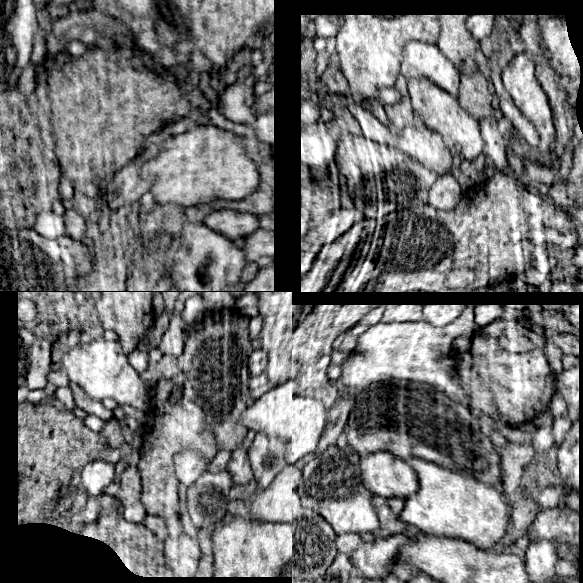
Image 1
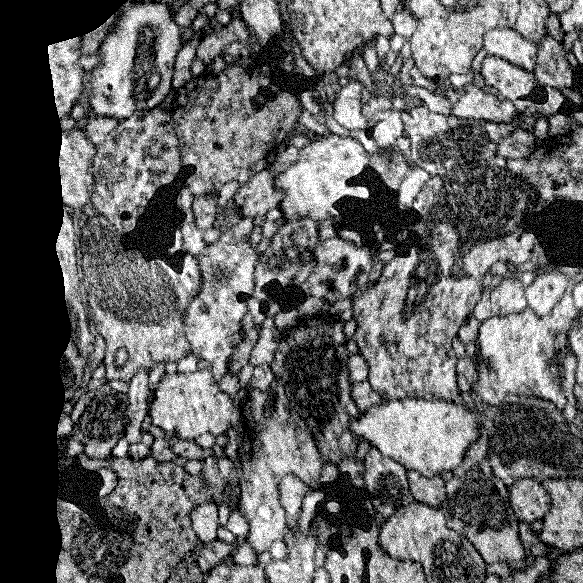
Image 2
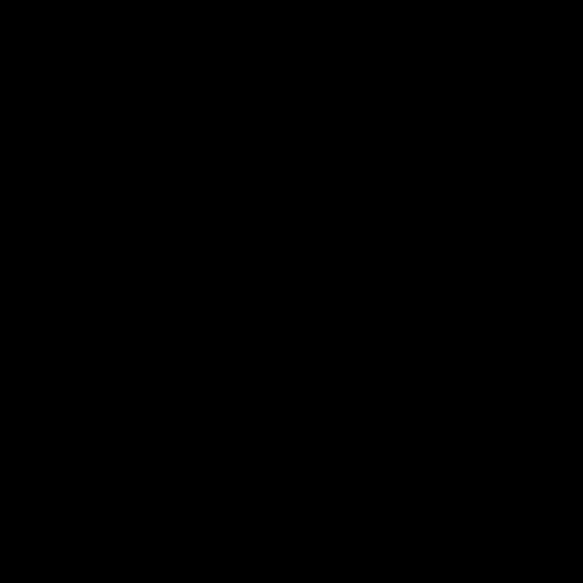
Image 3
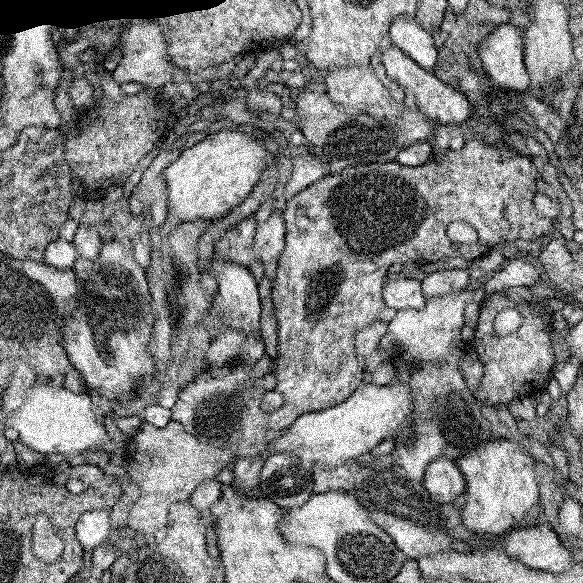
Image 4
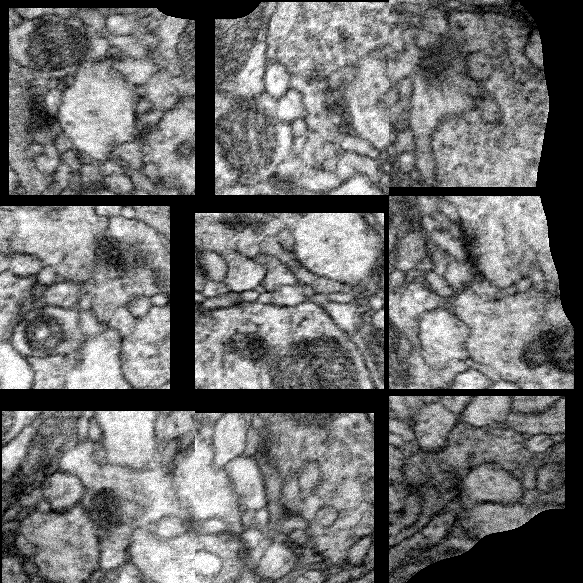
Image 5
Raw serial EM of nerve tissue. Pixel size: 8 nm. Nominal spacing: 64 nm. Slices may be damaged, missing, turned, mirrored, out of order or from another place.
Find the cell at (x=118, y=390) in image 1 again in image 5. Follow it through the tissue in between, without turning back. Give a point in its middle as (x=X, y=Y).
(x=97, y=114)

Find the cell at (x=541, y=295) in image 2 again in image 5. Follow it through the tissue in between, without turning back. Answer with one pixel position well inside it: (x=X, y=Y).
(x=250, y=482)

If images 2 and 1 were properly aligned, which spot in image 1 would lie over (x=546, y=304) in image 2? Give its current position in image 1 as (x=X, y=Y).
(x=445, y=317)

